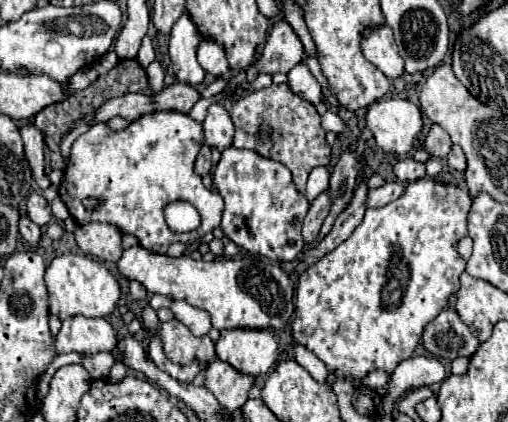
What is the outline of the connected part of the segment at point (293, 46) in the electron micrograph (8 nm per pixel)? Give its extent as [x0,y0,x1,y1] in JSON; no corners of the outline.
[247,18,303,80]

